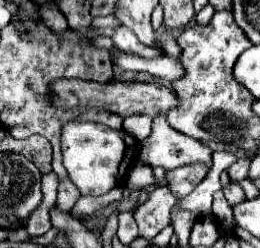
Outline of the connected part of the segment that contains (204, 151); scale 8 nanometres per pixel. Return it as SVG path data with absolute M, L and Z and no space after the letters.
M160 114L152 124L152 134L138 146L138 162L152 168L162 166L164 170L174 170L184 164L202 162L212 168L212 150L200 140L188 138L168 126L166 116Z

